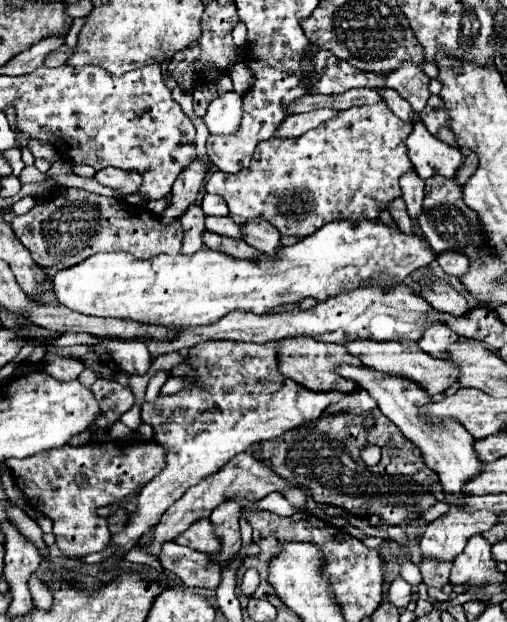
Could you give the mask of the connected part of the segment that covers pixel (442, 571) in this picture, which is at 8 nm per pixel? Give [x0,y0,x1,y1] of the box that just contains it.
[421,561,451,587]

